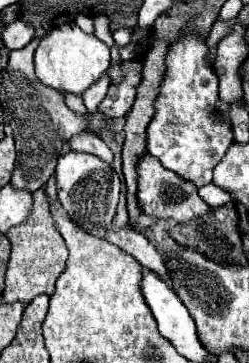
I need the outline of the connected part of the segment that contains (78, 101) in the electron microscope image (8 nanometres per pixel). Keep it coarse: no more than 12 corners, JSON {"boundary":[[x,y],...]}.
{"boundary":[[66,95],[68,105],[76,115],[87,112],[81,96]]}

